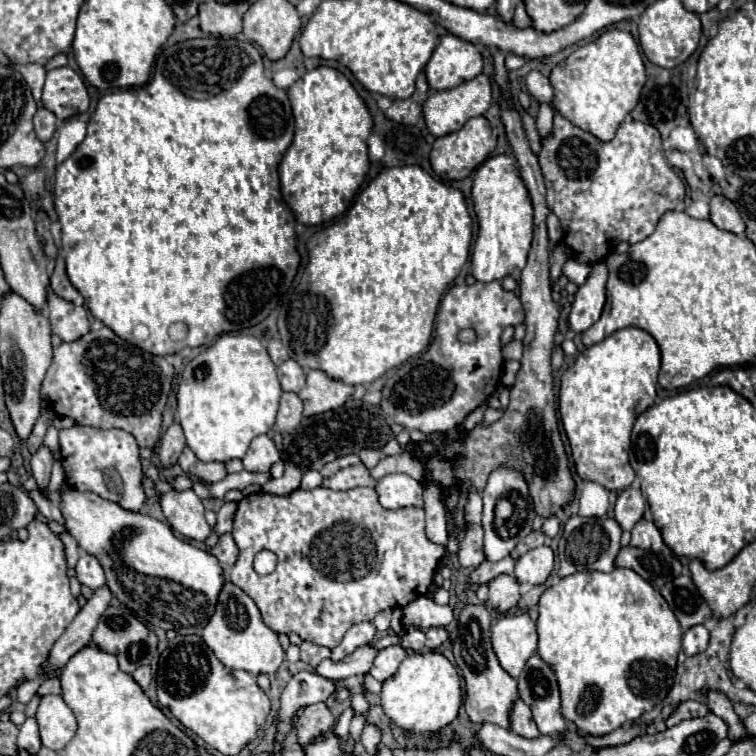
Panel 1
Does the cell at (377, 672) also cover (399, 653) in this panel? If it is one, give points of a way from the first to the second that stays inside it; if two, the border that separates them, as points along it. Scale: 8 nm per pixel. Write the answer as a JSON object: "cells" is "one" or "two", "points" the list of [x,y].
{"cells":"one","points":[[389,663]]}

